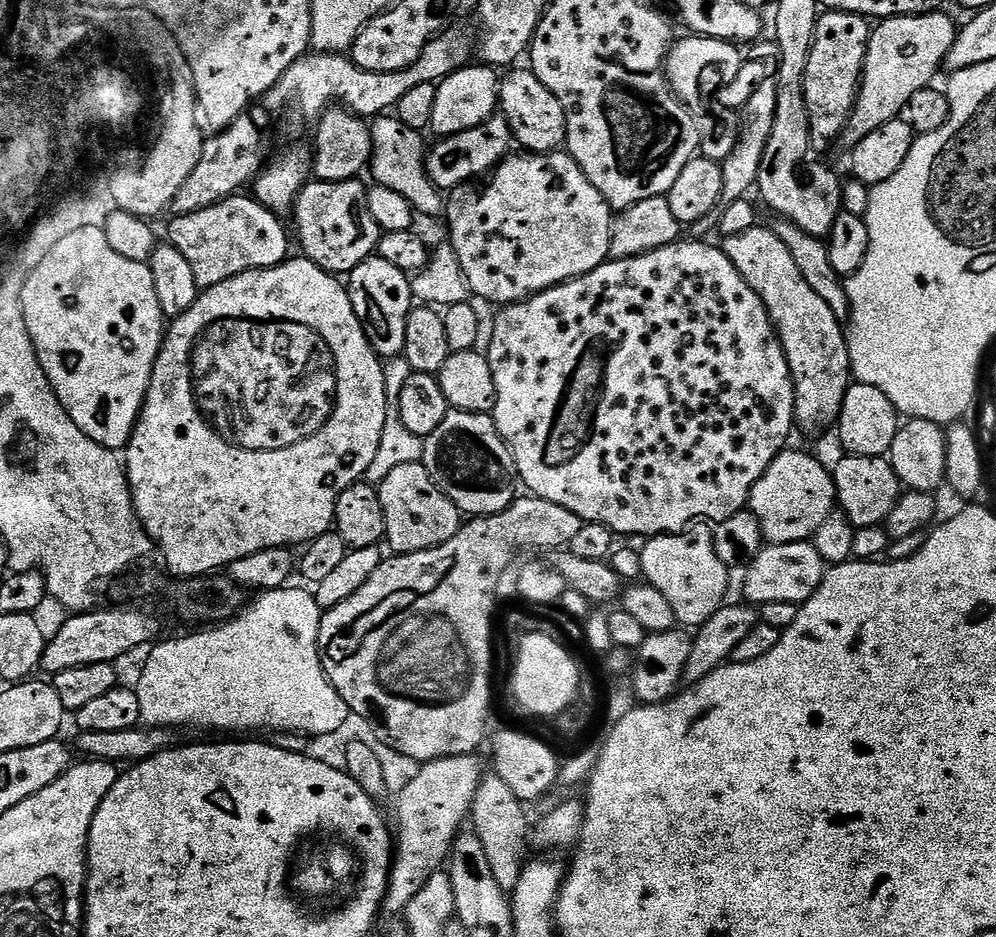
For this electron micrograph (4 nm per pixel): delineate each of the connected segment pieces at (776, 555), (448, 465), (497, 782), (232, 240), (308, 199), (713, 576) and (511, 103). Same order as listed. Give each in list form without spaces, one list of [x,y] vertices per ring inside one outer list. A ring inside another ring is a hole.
[[[794,542],[793,544],[768,544],[760,549],[747,565],[744,576],[744,596],[749,605],[759,606],[774,602],[790,602],[803,605],[818,590],[822,582],[826,565],[824,559],[811,542]]]
[[[449,411],[448,417],[430,434],[424,441],[424,469],[432,475],[432,480],[454,502],[454,506],[460,509],[465,517],[475,518],[478,516],[493,516],[511,506],[512,501],[517,499],[518,477],[516,463],[508,443],[500,436],[496,429],[496,421],[491,415],[483,412],[458,412]]]
[[[495,774],[485,775],[478,786],[478,794],[474,794],[470,813],[470,828],[482,842],[482,850],[486,850],[486,858],[490,862],[490,871],[494,874],[498,886],[506,894],[511,894],[518,886],[520,871],[526,863],[524,844],[530,840],[530,820],[524,813],[525,805]]]
[[[244,195],[227,196],[214,206],[206,206],[206,210],[172,216],[169,219],[167,243],[173,244],[178,254],[186,257],[186,262],[190,262],[190,267],[194,270],[194,282],[198,282],[202,290],[218,286],[218,282],[226,282],[226,278],[234,278],[255,268],[273,268],[289,259],[288,232],[280,221],[283,219],[266,206],[259,204],[251,195]]]
[[[363,179],[326,182],[316,180],[304,185],[294,205],[296,232],[300,235],[300,248],[307,259],[324,272],[349,274],[363,260],[379,249],[381,230],[374,222],[368,205],[368,188]]]
[[[696,522],[682,532],[674,532],[666,536],[654,536],[649,539],[644,552],[639,554],[638,561],[644,567],[643,579],[670,602],[670,610],[674,610],[677,625],[688,630],[697,630],[710,619],[719,608],[726,604],[724,595],[728,592],[728,576],[730,569],[724,565],[722,558],[714,550],[712,528],[707,523]]]
[[[517,67],[515,70],[512,70],[512,71],[516,71],[517,72],[512,72],[509,74],[509,76],[507,77],[506,75],[503,77],[503,79],[501,79],[500,81],[500,99],[498,101],[498,108],[499,108],[499,111],[502,113],[502,115],[506,118],[507,122],[508,122],[508,125],[510,126],[511,130],[512,130],[512,138],[513,138],[513,141],[515,141],[515,143],[517,145],[519,145],[519,147],[521,149],[523,149],[523,151],[525,152],[559,152],[561,151],[561,149],[563,149],[565,147],[565,144],[566,144],[566,141],[568,139],[568,135],[566,134],[566,110],[562,110],[562,102],[558,102],[558,98],[554,98],[554,94],[550,94],[550,90],[546,90],[546,86],[542,86],[542,82],[538,82],[538,78],[535,76],[535,74],[533,74],[527,67],[524,67],[524,68],[520,68],[520,67]]]

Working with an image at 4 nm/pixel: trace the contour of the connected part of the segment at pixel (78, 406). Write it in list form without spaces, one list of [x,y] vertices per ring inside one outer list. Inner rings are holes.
[[[86,226],[80,230],[74,230],[73,233],[66,235],[66,238],[62,238],[50,250],[46,258],[39,263],[38,268],[27,273],[26,279],[28,281],[20,288],[20,305],[22,314],[26,318],[26,330],[30,330],[36,357],[42,366],[44,376],[50,382],[50,386],[58,398],[58,402],[62,402],[64,412],[70,414],[70,418],[76,423],[78,430],[82,430],[90,438],[94,438],[94,442],[113,450],[127,449],[128,439],[132,436],[136,419],[139,418],[144,405],[146,390],[150,384],[150,374],[166,331],[166,317],[162,314],[162,306],[158,306],[158,294],[154,294],[154,278],[147,263],[131,261],[129,258],[122,257],[110,246],[103,228]]]

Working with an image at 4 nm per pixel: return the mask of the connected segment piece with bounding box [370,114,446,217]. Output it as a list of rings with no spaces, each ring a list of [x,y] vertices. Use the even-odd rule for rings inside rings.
[[[381,114],[371,121],[372,129],[372,159],[370,173],[376,184],[386,186],[390,190],[398,190],[402,198],[410,202],[413,213],[424,216],[443,217],[446,212],[446,196],[441,189],[434,186],[428,177],[424,165],[426,159],[426,143],[421,133],[410,130],[402,121],[392,114]]]

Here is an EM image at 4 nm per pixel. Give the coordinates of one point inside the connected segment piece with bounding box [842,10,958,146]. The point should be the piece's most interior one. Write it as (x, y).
(904, 52)

